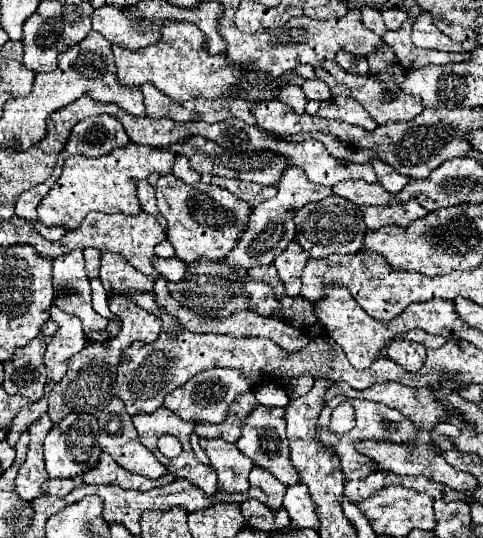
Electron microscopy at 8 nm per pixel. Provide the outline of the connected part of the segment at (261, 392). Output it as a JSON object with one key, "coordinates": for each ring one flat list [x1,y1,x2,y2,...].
{"coordinates":[[273,383,259,385,259,387,255,389,255,397,257,397,257,401,259,401,261,405,265,405,265,407,285,407,285,405,289,403,287,393,285,393,281,387,273,385]]}

